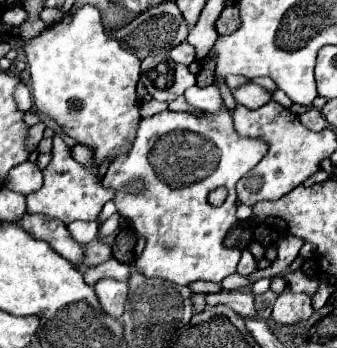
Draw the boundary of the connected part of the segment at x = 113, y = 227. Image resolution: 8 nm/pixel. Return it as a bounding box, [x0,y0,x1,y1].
[98,212,120,240]

